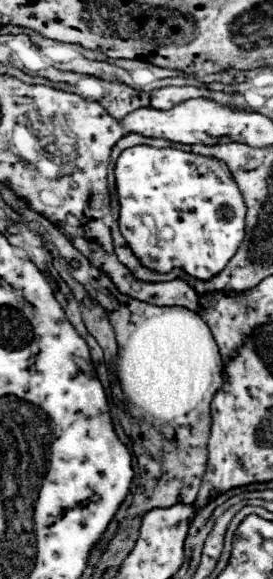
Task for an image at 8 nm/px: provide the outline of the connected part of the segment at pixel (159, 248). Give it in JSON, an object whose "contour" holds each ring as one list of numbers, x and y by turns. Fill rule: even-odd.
{"contour":[[137,145,131,149,125,149,121,157,117,159,115,167,115,185,119,195,119,229,125,237,127,245,139,259,139,263,151,271,157,273,169,273,173,269,183,269,189,277,197,281,209,281,235,255,239,249,243,237,245,237,245,203,237,189,237,183,233,181,229,169,225,163,203,157,197,153,187,153,179,149,155,149,147,145],[143,215,151,215,155,221,155,229,149,229,143,223],[169,225,175,231,173,241,161,241,157,237,157,231,161,227]]}

